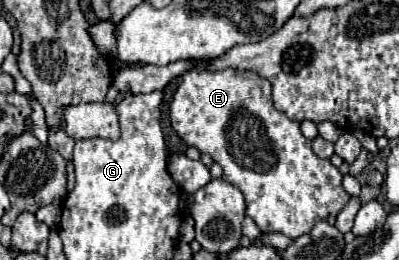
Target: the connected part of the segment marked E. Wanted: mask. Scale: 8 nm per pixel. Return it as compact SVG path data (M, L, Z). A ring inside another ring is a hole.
M206 66L192 68L182 76L182 84L172 98L170 120L176 134L188 146L208 152L212 160L222 166L222 178L240 188L246 200L246 216L252 218L262 232L280 232L298 238L326 216L336 216L350 200L350 194L342 188L340 170L334 168L330 160L322 160L312 152L312 144L302 136L300 124L274 108L272 84L254 72L234 68L212 72Z

